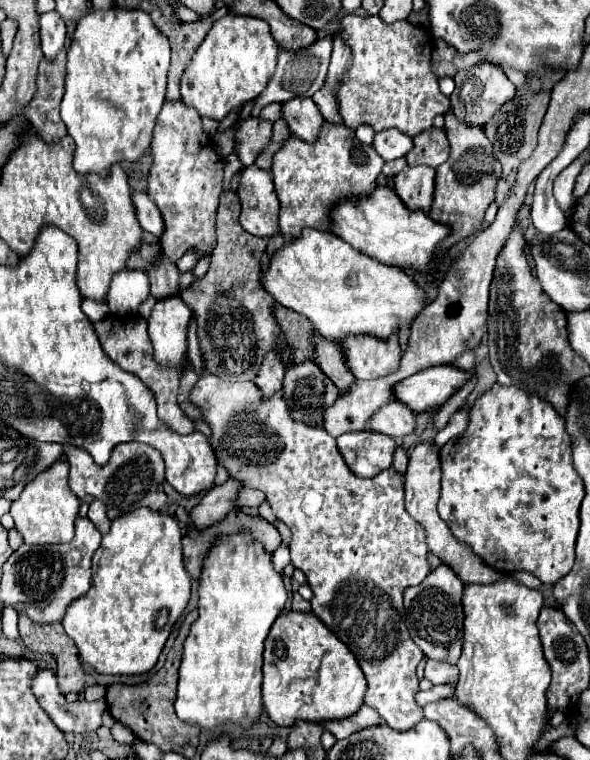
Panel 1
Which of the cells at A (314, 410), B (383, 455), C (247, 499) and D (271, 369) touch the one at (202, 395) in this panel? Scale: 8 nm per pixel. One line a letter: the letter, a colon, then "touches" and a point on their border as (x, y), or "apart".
A: touches (291, 415)
B: touches (349, 469)
C: touches (257, 489)
D: touches (262, 394)

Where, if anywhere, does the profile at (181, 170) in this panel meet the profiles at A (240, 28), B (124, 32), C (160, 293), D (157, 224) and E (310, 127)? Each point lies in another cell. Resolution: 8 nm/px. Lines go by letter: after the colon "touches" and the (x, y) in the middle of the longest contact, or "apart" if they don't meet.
A: touches (190, 108)
B: touches (154, 125)
C: touches (169, 259)
D: touches (159, 210)
E: apart

